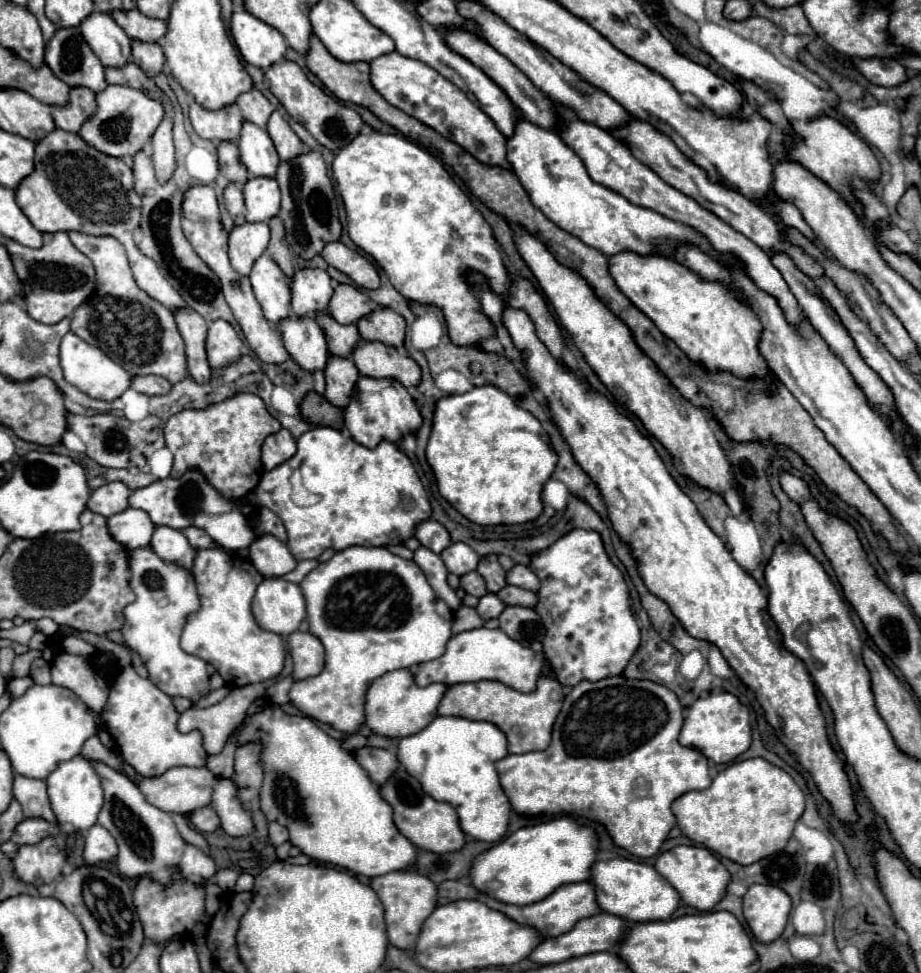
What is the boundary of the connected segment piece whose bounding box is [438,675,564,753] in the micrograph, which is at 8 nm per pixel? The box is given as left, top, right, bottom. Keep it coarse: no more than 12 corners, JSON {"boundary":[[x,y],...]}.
{"boundary":[[540,675],[446,689],[438,715],[490,721],[510,753],[544,751],[564,691]]}

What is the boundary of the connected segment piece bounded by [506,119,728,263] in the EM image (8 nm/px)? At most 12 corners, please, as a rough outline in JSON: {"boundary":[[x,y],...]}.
{"boundary":[[522,119],[508,161],[534,205],[606,257],[670,257],[694,229],[592,181]]}

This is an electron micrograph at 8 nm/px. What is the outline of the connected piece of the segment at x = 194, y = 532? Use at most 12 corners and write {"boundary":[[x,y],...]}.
{"boundary":[[186,527],[184,537],[196,549],[216,545],[204,529]]}

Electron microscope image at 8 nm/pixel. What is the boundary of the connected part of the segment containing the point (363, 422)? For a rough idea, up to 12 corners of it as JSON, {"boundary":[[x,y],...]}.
{"boundary":[[360,377],[344,427],[374,449],[422,427],[402,383]]}

